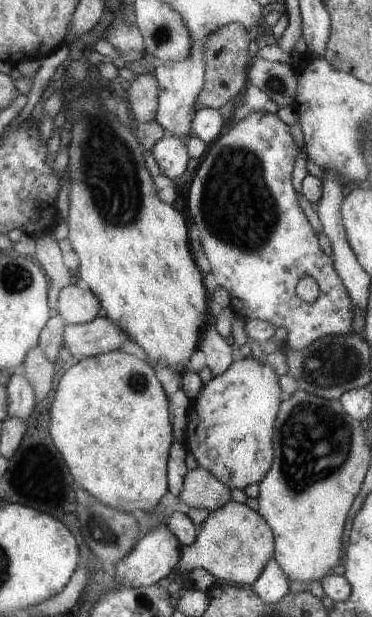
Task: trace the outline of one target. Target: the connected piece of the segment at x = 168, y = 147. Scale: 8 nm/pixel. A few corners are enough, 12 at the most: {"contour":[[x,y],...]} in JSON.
{"contour":[[176,135],[161,138],[152,152],[160,174],[187,175],[187,146]]}

